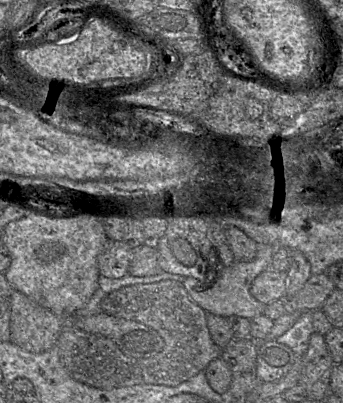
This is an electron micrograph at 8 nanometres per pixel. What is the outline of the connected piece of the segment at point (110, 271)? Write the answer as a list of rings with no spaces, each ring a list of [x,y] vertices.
[[[110,241],[98,256],[97,265],[100,276],[122,278],[128,273],[131,262],[131,248],[123,241]]]

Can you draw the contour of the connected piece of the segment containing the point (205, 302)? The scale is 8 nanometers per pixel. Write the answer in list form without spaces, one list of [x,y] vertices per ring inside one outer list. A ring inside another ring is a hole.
[[[257,244],[256,256],[251,261],[234,262],[228,267],[223,267],[218,278],[209,283],[202,283],[193,277],[186,277],[182,285],[190,299],[206,313],[225,318],[236,316],[251,320],[264,314],[265,304],[257,301],[251,295],[250,287],[259,274],[270,268],[275,248],[277,247]]]

